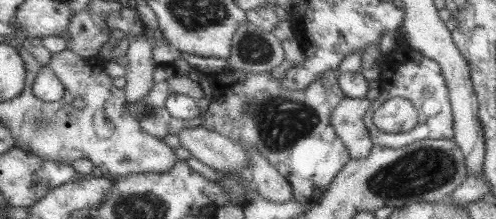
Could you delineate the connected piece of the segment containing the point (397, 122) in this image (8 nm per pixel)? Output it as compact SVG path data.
M395 97L374 113L374 123L383 132L409 132L418 123L418 113L409 100Z

